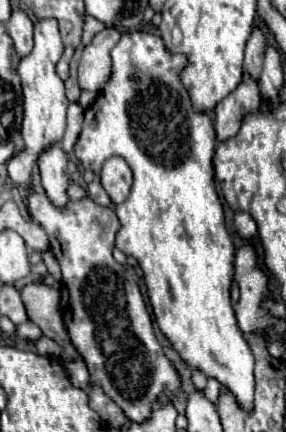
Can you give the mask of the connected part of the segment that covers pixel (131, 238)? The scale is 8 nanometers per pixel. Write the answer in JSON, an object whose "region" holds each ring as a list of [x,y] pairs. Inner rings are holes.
{"region":[[[144,32],[122,34],[120,42],[112,48],[112,76],[110,76],[108,84],[104,86],[104,90],[98,94],[96,102],[86,108],[84,128],[78,136],[74,152],[76,152],[76,158],[80,160],[80,164],[94,172],[94,180],[88,184],[88,196],[100,206],[112,206],[116,210],[116,216],[120,218],[122,228],[116,234],[116,248],[120,248],[124,254],[134,256],[138,260],[138,264],[144,272],[144,282],[146,282],[146,288],[148,288],[148,298],[150,298],[150,304],[152,304],[152,310],[154,310],[154,316],[156,316],[156,324],[162,330],[162,334],[166,336],[166,340],[170,342],[170,346],[178,352],[178,356],[184,360],[184,364],[188,364],[194,370],[204,372],[208,378],[218,380],[222,384],[222,388],[230,390],[236,396],[238,406],[244,412],[250,414],[250,410],[254,410],[254,354],[248,346],[248,340],[246,340],[244,332],[238,328],[238,322],[236,322],[236,316],[234,316],[234,310],[232,310],[232,304],[230,304],[230,286],[232,286],[232,276],[234,276],[234,244],[232,244],[232,238],[230,238],[230,234],[224,226],[224,212],[222,212],[222,204],[218,200],[218,192],[216,192],[216,186],[214,186],[212,156],[214,156],[214,146],[216,146],[216,132],[214,132],[210,116],[198,114],[198,112],[192,110],[190,96],[188,96],[186,88],[182,86],[182,82],[178,78],[178,70],[184,68],[184,64],[186,64],[186,56],[170,54],[164,48],[164,42],[162,42],[160,36],[152,36],[152,34],[144,34]],[[110,156],[122,156],[134,172],[132,192],[126,198],[126,202],[122,202],[118,206],[114,206],[110,202],[108,194],[104,192],[104,188],[100,184],[100,168]]]}

